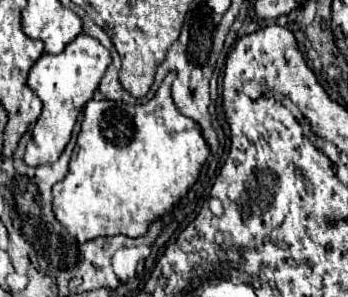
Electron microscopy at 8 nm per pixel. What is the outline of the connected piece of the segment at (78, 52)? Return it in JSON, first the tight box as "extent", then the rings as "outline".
{"extent":[24,34,112,166],"outline":[[[88,34],[76,36],[60,54],[42,54],[36,64],[30,68],[28,74],[28,86],[36,92],[36,96],[42,100],[42,114],[34,122],[30,134],[30,142],[24,152],[24,164],[28,166],[42,166],[56,162],[60,154],[64,152],[66,144],[70,142],[72,128],[78,120],[80,110],[88,100],[92,100],[92,94],[96,86],[100,84],[100,78],[104,76],[104,70],[110,66],[112,58],[110,52],[96,42],[96,38],[88,38]]]}

